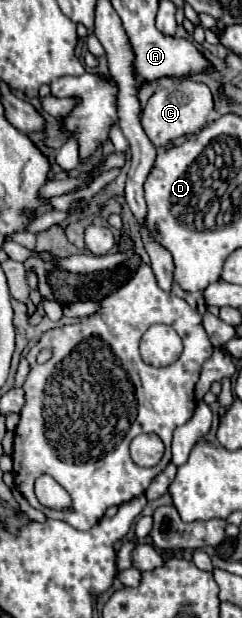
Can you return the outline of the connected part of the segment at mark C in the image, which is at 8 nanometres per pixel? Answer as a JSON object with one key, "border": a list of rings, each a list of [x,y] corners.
{"border":[[[175,80],[169,88],[157,90],[149,98],[143,110],[143,130],[155,148],[163,148],[179,136],[199,132],[209,122],[213,110],[213,94],[205,84],[195,80]]]}

